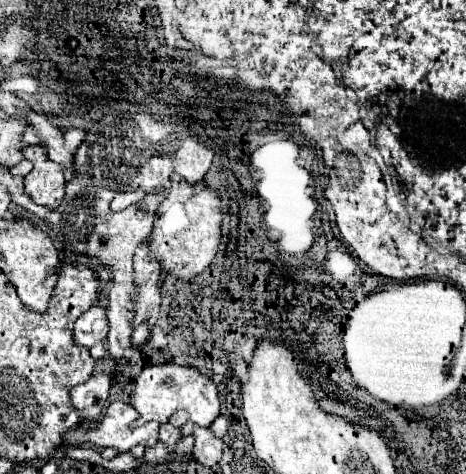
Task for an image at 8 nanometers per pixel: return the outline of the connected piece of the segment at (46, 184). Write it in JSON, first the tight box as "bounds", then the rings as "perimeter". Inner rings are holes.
{"bounds":[24,145,64,209],"perimeter":[[[42,145],[26,147],[24,157],[34,165],[34,169],[24,177],[26,195],[42,207],[56,209],[64,197],[64,173],[62,167],[48,159],[48,153]]]}

